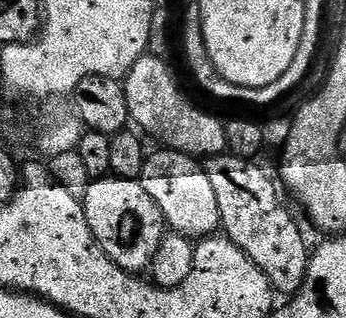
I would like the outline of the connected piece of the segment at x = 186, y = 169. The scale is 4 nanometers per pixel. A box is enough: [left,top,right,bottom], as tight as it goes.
[141,148,220,240]

